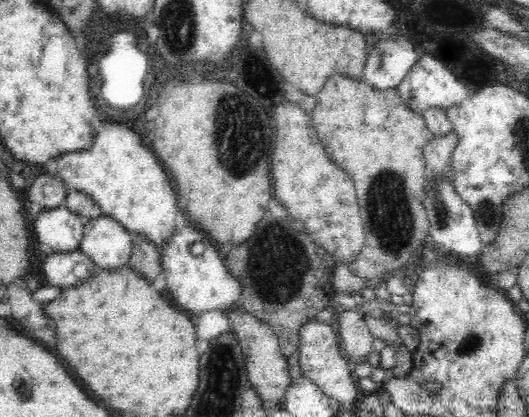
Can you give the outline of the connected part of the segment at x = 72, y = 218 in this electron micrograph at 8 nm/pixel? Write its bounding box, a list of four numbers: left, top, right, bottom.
[33,204,84,252]

